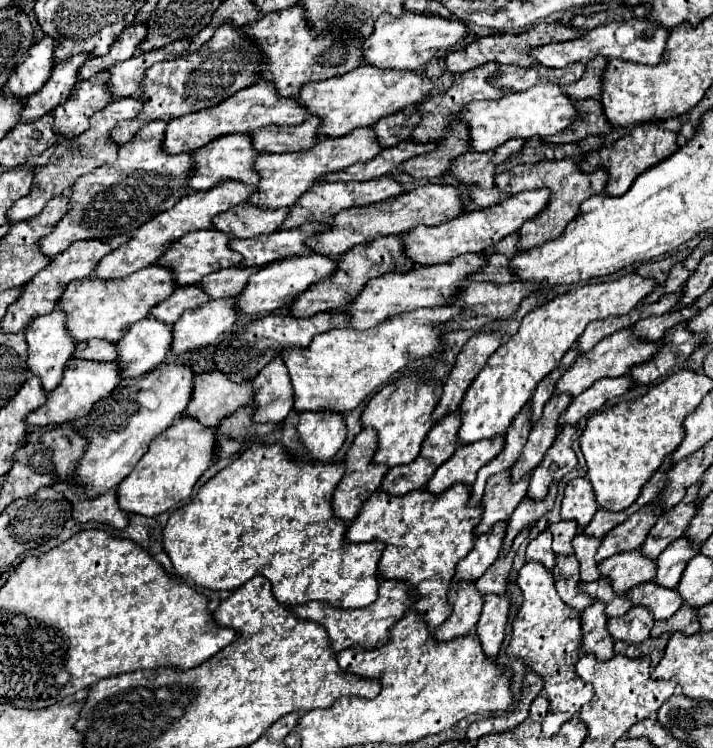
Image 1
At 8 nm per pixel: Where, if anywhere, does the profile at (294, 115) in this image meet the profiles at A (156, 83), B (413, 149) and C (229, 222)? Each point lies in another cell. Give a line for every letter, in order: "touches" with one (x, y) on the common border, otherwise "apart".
A: touches (214, 105)
B: apart
C: apart

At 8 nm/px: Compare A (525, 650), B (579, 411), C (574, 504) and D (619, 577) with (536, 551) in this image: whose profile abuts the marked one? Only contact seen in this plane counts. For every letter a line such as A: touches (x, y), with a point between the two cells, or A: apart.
A: touches (541, 562)
B: apart
C: apart
D: apart

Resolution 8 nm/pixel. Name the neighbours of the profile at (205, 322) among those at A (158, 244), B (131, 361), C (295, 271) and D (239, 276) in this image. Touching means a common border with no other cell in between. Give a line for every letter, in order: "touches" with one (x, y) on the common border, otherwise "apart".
A: apart
B: touches (170, 340)
C: touches (235, 307)
D: touches (221, 297)

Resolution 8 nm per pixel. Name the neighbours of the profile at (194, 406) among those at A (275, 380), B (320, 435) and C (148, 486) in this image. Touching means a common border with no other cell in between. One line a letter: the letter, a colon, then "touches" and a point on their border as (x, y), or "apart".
A: touches (253, 392)
B: apart
C: touches (198, 421)

